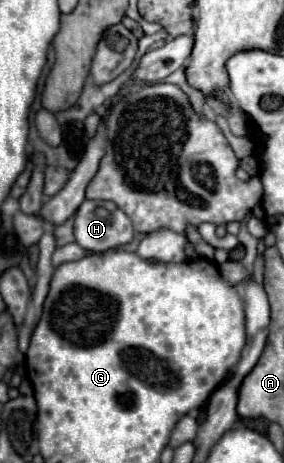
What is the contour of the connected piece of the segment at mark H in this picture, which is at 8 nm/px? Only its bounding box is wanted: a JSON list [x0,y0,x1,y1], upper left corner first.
[75,200,133,252]

